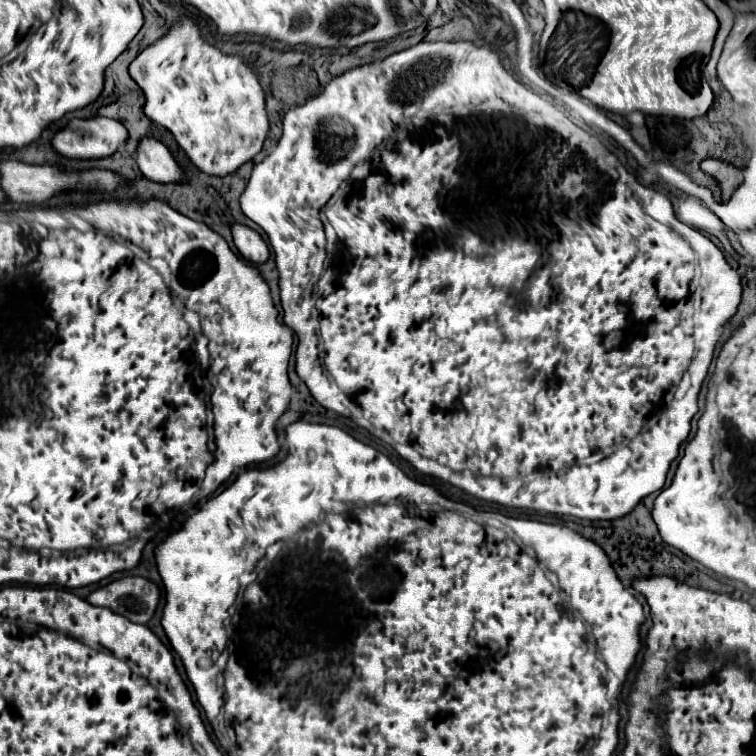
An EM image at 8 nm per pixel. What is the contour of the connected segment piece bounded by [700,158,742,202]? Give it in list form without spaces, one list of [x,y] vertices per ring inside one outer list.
[[[708,158],[702,162],[700,168],[702,168],[702,172],[706,172],[718,180],[724,202],[728,202],[730,196],[734,194],[734,190],[742,184],[742,172],[736,166],[732,166],[730,162],[724,162],[718,158]]]

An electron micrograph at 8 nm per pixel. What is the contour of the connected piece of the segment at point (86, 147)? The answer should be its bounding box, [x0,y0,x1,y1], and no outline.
[52,118,128,158]

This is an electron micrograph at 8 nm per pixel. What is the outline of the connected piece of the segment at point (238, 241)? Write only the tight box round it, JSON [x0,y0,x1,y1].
[232,224,270,264]

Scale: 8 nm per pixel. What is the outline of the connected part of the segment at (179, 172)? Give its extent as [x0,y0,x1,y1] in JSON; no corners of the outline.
[136,138,186,182]

